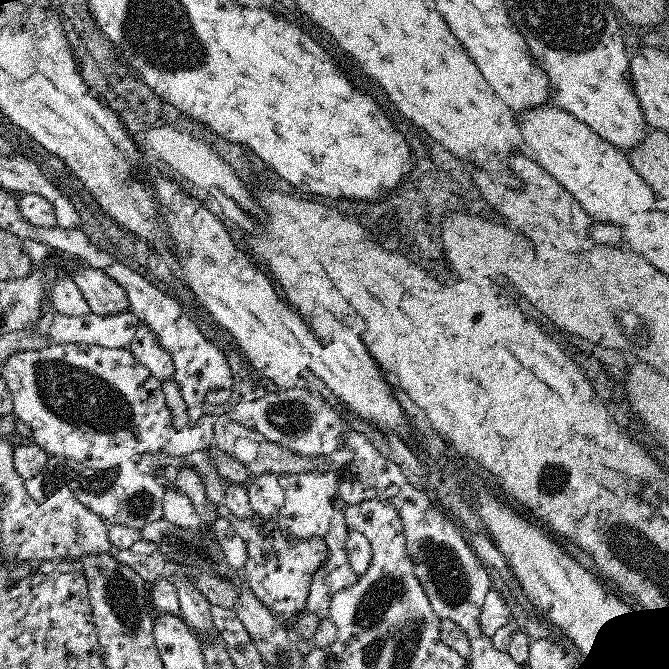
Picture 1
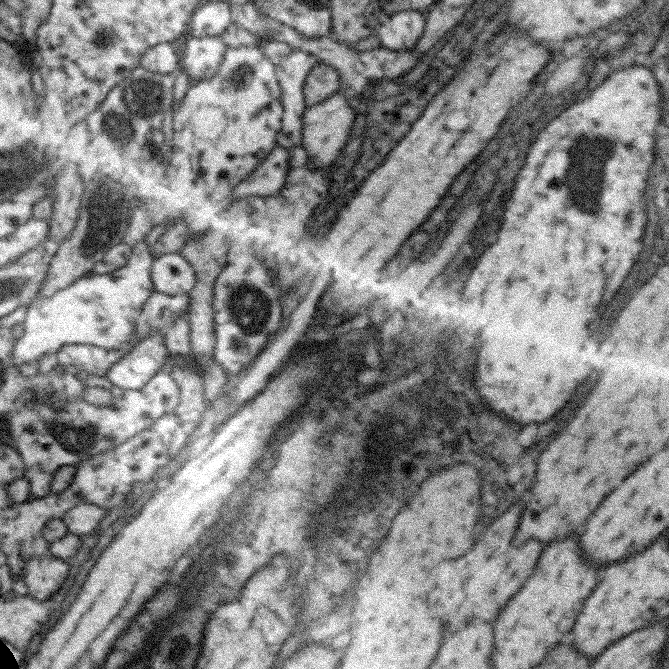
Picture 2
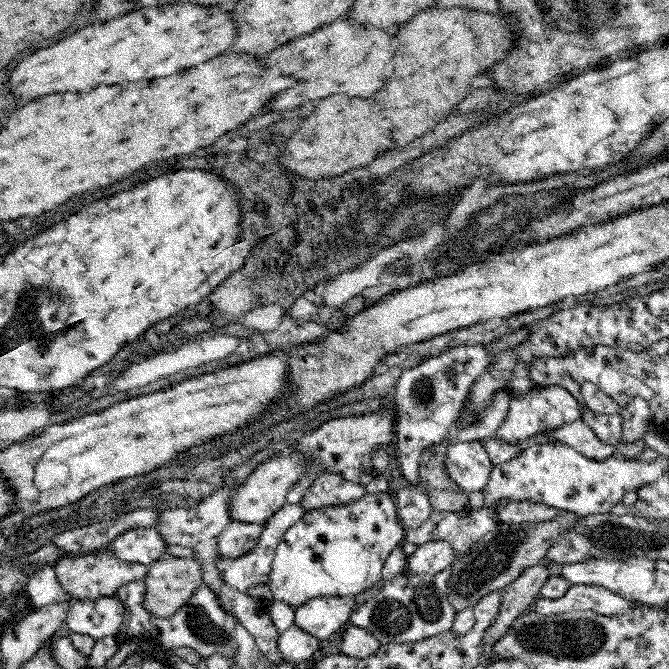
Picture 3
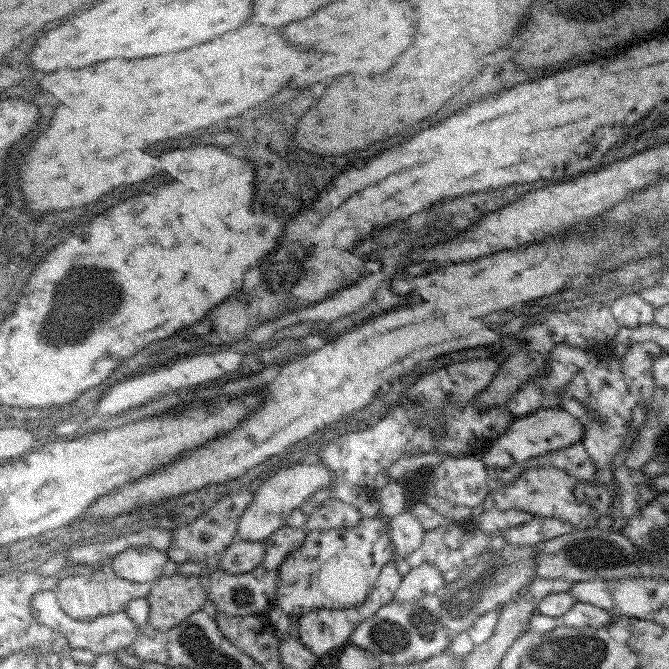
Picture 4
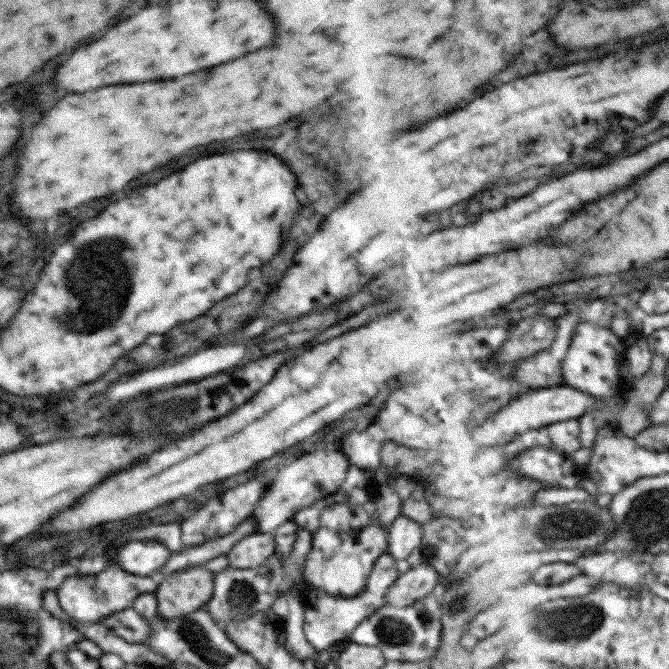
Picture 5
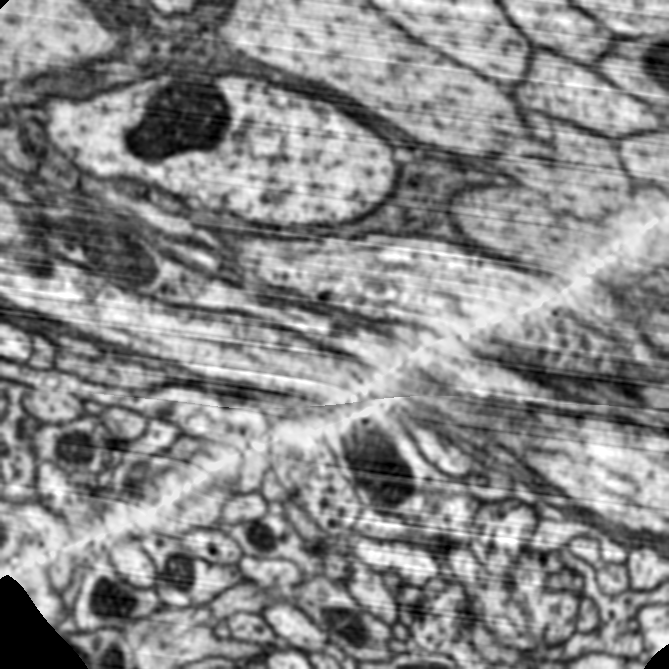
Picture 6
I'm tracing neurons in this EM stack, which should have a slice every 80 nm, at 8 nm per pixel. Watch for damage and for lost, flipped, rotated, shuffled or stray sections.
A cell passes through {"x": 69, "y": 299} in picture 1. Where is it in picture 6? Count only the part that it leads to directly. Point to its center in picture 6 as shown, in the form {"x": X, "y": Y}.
{"x": 127, "y": 424}

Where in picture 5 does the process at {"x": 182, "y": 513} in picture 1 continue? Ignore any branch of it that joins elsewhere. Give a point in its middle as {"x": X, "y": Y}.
{"x": 409, "y": 587}

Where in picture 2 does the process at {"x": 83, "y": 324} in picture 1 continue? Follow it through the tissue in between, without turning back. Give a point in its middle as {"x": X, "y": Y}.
{"x": 291, "y": 71}

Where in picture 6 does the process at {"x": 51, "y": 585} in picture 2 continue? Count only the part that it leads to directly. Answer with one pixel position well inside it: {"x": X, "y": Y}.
{"x": 647, "y": 570}

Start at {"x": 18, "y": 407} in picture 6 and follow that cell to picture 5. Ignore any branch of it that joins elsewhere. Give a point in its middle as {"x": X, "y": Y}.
{"x": 194, "y": 639}

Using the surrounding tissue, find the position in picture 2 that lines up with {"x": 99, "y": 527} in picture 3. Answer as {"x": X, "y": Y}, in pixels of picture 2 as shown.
{"x": 441, "y": 27}

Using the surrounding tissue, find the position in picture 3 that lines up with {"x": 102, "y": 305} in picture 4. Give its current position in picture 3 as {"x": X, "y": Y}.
{"x": 67, "y": 307}

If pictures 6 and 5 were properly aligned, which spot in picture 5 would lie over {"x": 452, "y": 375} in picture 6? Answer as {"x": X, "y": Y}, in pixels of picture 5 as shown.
{"x": 468, "y": 255}

